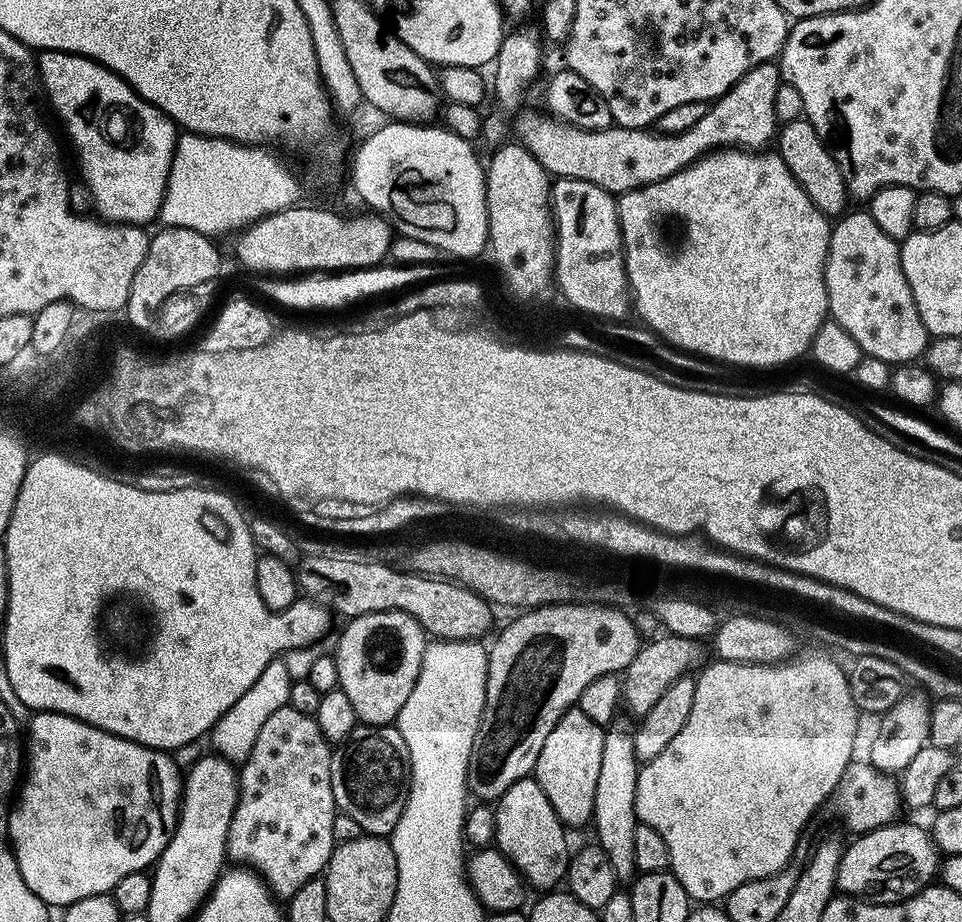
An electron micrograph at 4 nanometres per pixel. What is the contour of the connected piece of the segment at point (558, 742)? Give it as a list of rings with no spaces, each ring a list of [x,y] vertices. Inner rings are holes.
[[[573,706],[562,714],[558,726],[550,730],[546,742],[542,745],[542,754],[534,778],[538,786],[550,798],[554,814],[569,829],[580,828],[589,823],[594,810],[594,790],[598,790],[598,770],[602,770],[602,742],[605,729],[598,722],[586,718],[578,706]]]

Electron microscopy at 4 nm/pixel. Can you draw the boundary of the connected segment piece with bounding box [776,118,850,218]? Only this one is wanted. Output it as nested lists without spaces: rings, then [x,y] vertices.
[[[806,118],[781,125],[776,135],[776,150],[786,162],[787,168],[794,174],[795,180],[806,190],[810,202],[814,202],[814,206],[818,206],[820,212],[829,218],[836,218],[845,211],[844,203],[849,203],[850,197],[844,175],[836,162],[835,155]]]

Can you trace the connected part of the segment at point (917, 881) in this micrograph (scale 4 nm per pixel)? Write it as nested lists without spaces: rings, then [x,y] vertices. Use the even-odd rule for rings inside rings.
[[[902,823],[857,835],[853,844],[845,847],[836,879],[836,887],[843,895],[867,898],[874,904],[900,904],[937,879],[942,856],[931,835],[916,824]]]

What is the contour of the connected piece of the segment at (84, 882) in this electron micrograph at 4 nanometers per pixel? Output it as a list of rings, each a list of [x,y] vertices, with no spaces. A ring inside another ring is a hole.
[[[36,712],[35,715],[28,720],[26,724],[28,729],[28,736],[26,732],[26,775],[22,780],[22,787],[18,792],[18,799],[15,801],[14,807],[8,813],[8,839],[12,846],[12,851],[16,853],[16,861],[18,862],[18,870],[22,874],[22,878],[26,882],[26,886],[30,886],[30,890],[34,890],[34,894],[38,894],[38,898],[42,898],[42,902],[49,906],[63,906],[70,902],[78,902],[78,898],[90,898],[90,894],[102,894],[103,892],[111,893],[113,888],[118,882],[121,882],[122,878],[128,874],[134,874],[135,872],[143,872],[151,869],[159,860],[162,850],[166,850],[166,846],[170,842],[172,832],[176,828],[176,818],[180,814],[180,798],[182,795],[182,772],[176,769],[176,764],[171,760],[167,751],[159,748],[147,748],[141,744],[135,744],[129,740],[123,740],[120,736],[111,736],[108,732],[103,732],[97,728],[91,728],[89,724],[83,724],[81,720],[75,720],[72,716],[64,716],[61,712]]]

